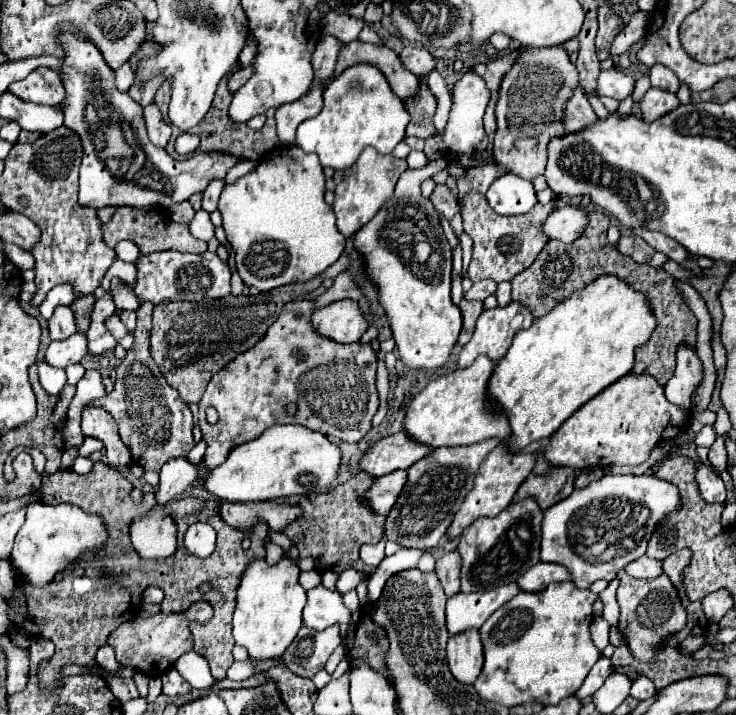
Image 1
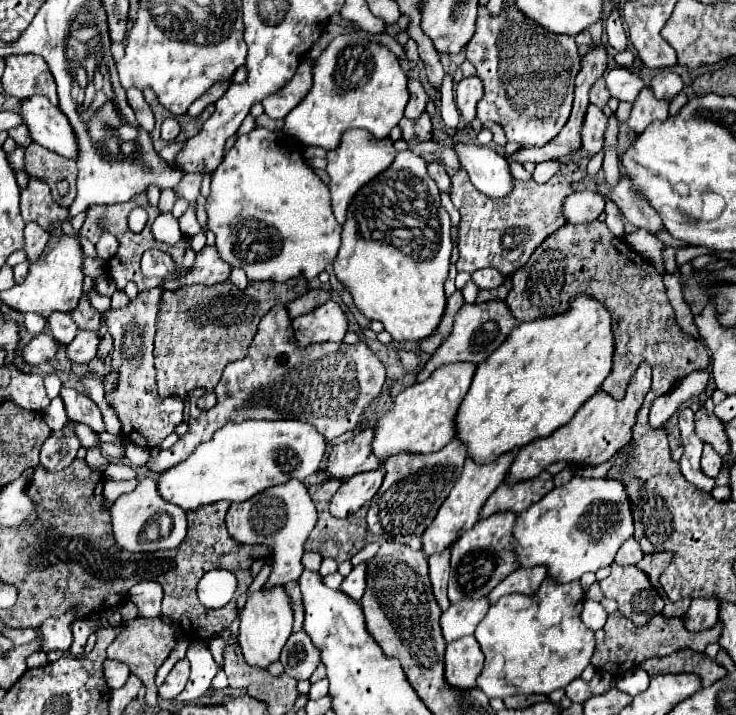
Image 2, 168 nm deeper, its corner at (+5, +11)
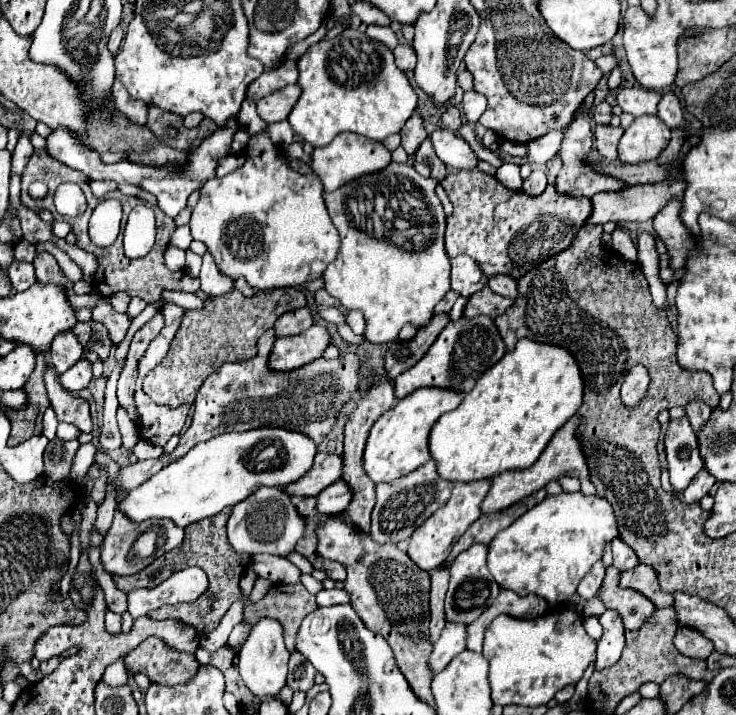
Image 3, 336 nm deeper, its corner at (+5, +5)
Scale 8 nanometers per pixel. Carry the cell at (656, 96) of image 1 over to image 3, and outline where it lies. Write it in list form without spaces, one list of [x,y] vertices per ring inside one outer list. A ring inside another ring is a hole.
[[[640,116],[618,142],[618,158],[624,164],[656,160],[670,142],[670,128],[656,116]]]

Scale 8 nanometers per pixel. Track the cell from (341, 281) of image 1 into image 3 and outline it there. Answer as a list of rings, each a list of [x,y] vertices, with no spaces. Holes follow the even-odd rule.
[[[304,306],[292,312],[282,314],[276,322],[274,322],[274,332],[278,338],[282,336],[292,336],[292,334],[300,334],[304,330],[308,330],[312,326],[312,312]]]

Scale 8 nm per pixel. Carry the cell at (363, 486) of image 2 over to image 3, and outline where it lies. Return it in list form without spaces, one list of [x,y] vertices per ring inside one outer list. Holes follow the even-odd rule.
[[[336,480],[334,484],[326,486],[318,496],[318,512],[336,516],[346,508],[346,502],[350,502],[350,490],[342,486],[342,480]]]

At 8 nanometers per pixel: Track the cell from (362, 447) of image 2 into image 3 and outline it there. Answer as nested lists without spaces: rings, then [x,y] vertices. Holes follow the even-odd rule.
[[[318,452],[316,458],[314,458],[314,466],[300,480],[288,484],[282,490],[286,490],[286,494],[290,494],[290,496],[318,496],[318,492],[322,492],[326,486],[330,486],[330,482],[340,480],[338,474],[342,474],[342,458],[340,456],[334,456],[334,454]]]

